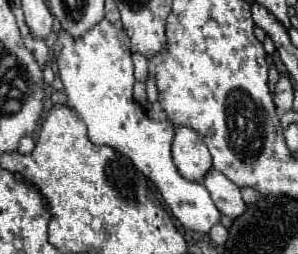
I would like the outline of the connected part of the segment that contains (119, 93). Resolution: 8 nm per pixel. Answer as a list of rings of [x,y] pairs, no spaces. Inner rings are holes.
[[[103,18],[83,38],[71,38],[65,30],[61,30],[55,40],[55,60],[69,100],[67,104],[85,122],[89,140],[93,144],[111,146],[129,156],[135,168],[157,184],[173,216],[185,228],[199,234],[209,234],[209,230],[219,224],[221,212],[215,208],[207,188],[201,182],[191,182],[177,172],[171,160],[171,142],[175,136],[173,122],[147,118],[143,108],[137,104],[133,96],[135,76],[131,48],[123,28]]]

